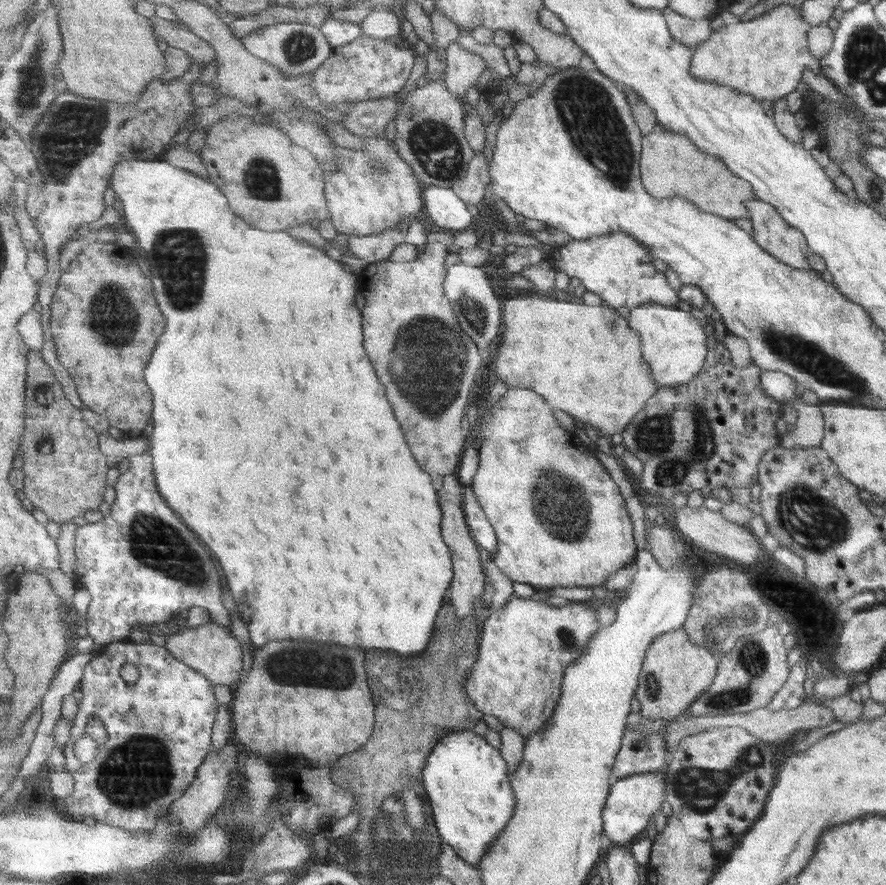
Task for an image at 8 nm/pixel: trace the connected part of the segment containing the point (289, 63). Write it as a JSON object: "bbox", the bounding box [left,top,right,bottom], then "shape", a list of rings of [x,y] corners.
{"bbox":[241,23,333,79],"shape":[[[281,23],[247,29],[241,40],[249,52],[265,63],[271,64],[283,77],[289,79],[306,73],[315,74],[333,52],[333,46],[328,42],[321,28],[309,24]]]}

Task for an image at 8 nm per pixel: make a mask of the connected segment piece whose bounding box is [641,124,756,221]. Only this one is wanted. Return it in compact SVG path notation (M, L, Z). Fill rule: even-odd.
M661 124L645 135L643 142L642 180L645 188L653 192L653 196L683 196L693 201L697 208L725 217L728 221L749 218L746 203L756 198L751 185L735 173L729 172L728 167L717 157L700 152L687 136L670 132Z

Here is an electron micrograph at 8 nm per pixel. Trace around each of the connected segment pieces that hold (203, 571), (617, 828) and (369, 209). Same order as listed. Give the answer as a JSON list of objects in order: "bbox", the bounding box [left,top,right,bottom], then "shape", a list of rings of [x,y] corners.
[{"bbox":[75,449,231,645],"shape":[[[141,449],[136,455],[129,456],[129,460],[131,460],[129,471],[119,475],[114,487],[116,490],[116,500],[111,506],[110,516],[102,518],[99,522],[94,524],[87,523],[85,525],[79,525],[79,529],[77,529],[77,570],[75,570],[75,572],[77,573],[79,582],[89,590],[92,596],[89,613],[86,614],[88,634],[95,640],[96,644],[108,645],[117,641],[127,640],[133,628],[149,626],[158,622],[166,623],[170,620],[171,616],[177,613],[185,613],[196,606],[207,608],[207,610],[210,611],[213,621],[231,630],[231,614],[229,614],[230,611],[227,610],[225,604],[223,604],[223,586],[221,586],[219,564],[213,560],[213,554],[207,552],[207,546],[199,540],[199,536],[195,538],[195,532],[187,528],[187,524],[173,512],[173,508],[169,506],[167,500],[160,494],[160,490],[156,484],[152,452],[148,449]]]},{"bbox":[603,772,667,846],"shape":[[[647,772],[629,775],[611,783],[611,793],[603,817],[605,820],[604,834],[608,843],[617,846],[629,846],[642,834],[645,834],[649,820],[661,812],[661,804],[666,800],[667,772]]]},{"bbox":[325,134,424,236],"shape":[[[385,134],[374,138],[360,138],[361,151],[339,150],[337,174],[325,173],[325,196],[331,221],[339,233],[350,236],[373,236],[385,230],[395,230],[401,220],[424,216],[424,183],[415,175],[394,142]]]}]

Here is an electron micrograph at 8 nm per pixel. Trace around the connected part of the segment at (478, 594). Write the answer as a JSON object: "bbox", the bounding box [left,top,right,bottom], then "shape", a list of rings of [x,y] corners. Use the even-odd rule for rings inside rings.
{"bbox":[438,474,487,619],"shape":[[[449,474],[443,478],[443,487],[438,491],[440,506],[444,514],[441,528],[444,542],[453,554],[453,583],[449,592],[449,600],[455,605],[458,618],[465,619],[475,608],[485,592],[485,576],[487,576],[484,564],[479,556],[478,544],[473,539],[472,532],[467,524],[464,512],[464,488],[459,477]]]}

